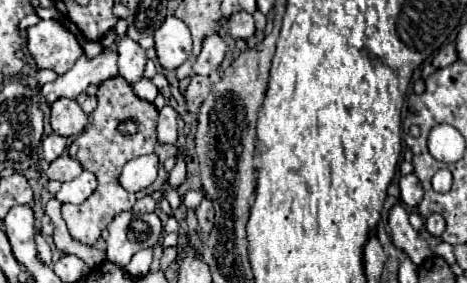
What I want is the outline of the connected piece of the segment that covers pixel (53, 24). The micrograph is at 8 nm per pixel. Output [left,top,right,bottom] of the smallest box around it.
[27,20,83,74]

